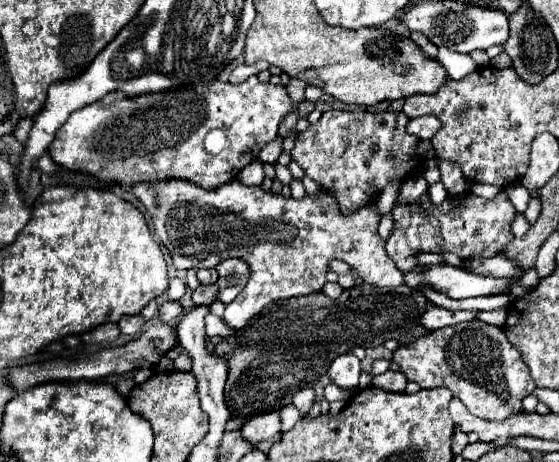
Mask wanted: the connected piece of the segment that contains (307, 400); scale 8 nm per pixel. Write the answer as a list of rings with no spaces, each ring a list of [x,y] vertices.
[[[302,388],[298,394],[294,394],[294,400],[292,404],[298,406],[300,410],[310,410],[312,404],[316,402],[316,394],[314,394],[314,388]]]

